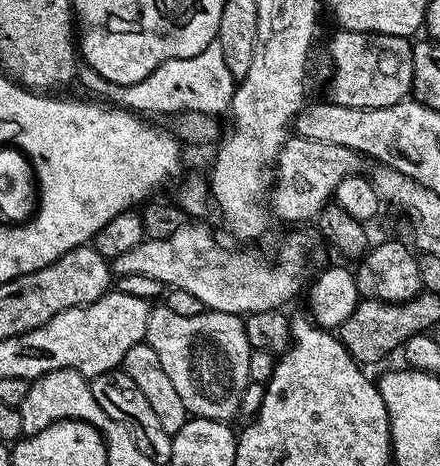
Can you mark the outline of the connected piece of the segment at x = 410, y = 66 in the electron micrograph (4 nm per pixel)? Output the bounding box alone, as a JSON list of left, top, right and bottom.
[330,31,414,108]

